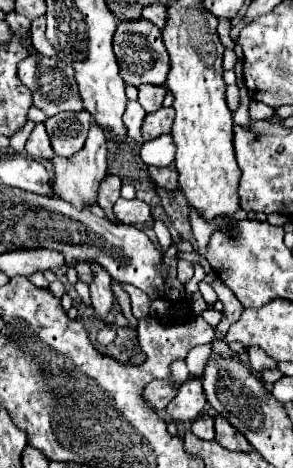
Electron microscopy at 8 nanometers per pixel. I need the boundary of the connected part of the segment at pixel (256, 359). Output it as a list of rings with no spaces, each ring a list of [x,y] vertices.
[[[252,346],[248,348],[248,356],[250,356],[250,366],[258,372],[262,368],[276,368],[276,362],[270,360],[258,346]]]

